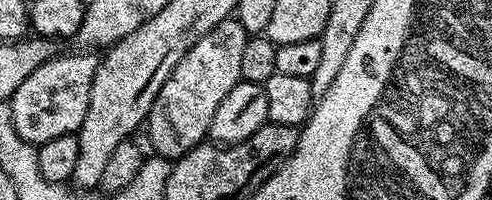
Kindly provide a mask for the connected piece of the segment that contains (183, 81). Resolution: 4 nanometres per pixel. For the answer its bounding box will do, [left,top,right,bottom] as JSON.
[144,17,247,160]

